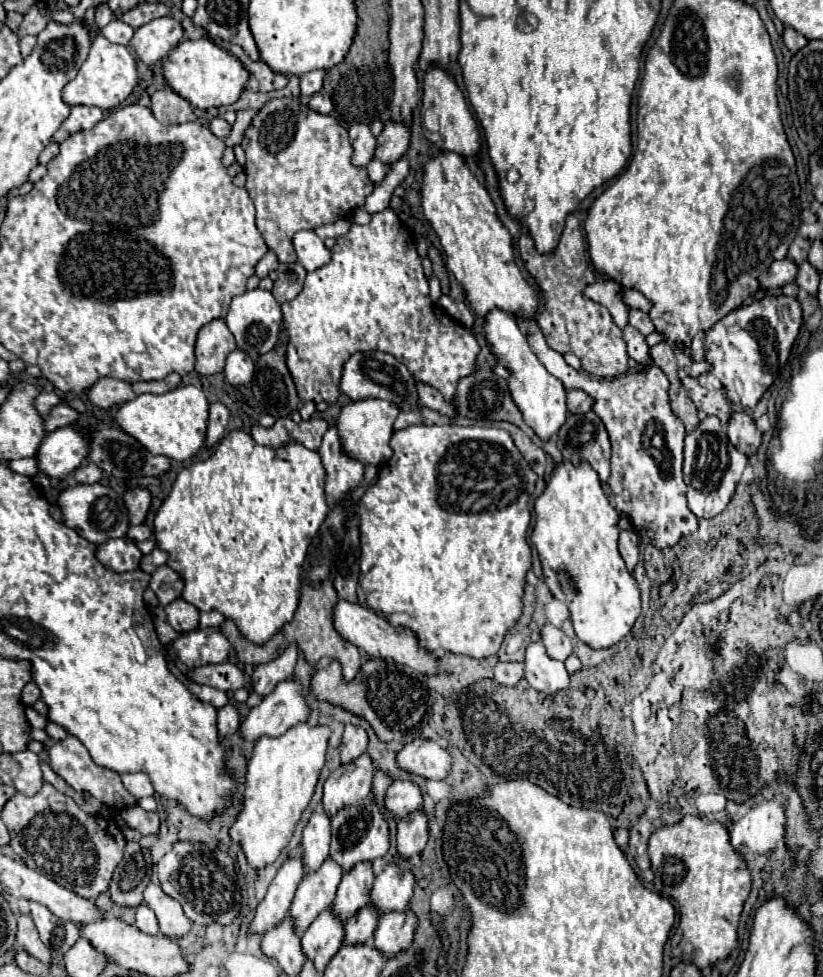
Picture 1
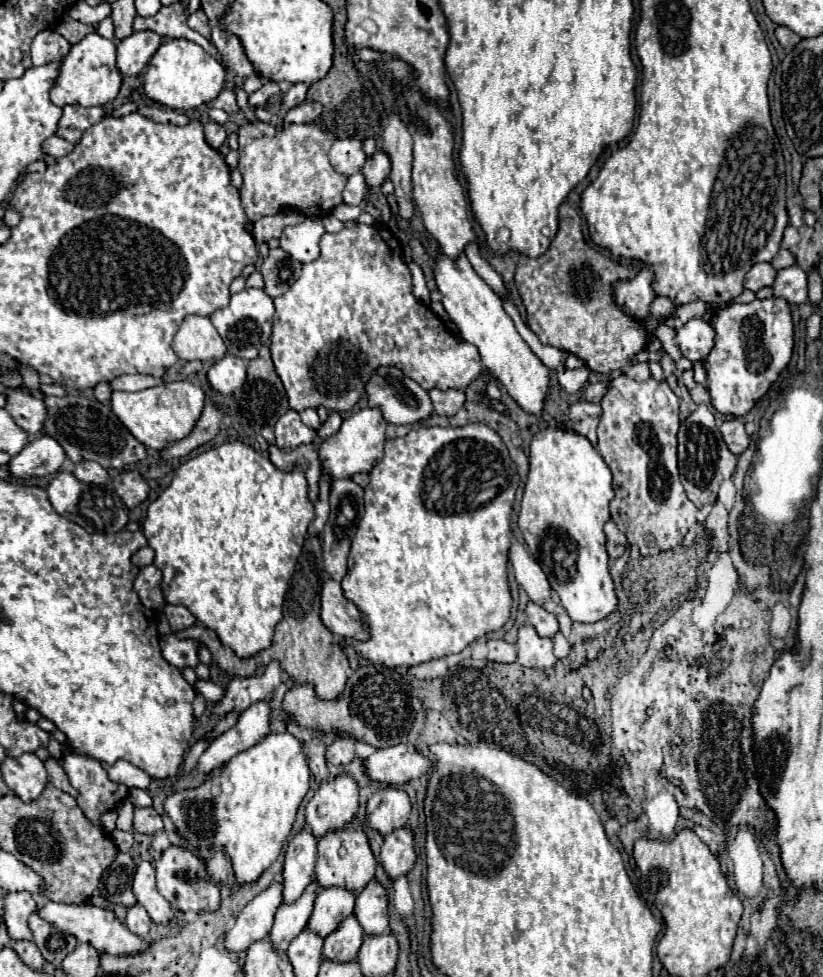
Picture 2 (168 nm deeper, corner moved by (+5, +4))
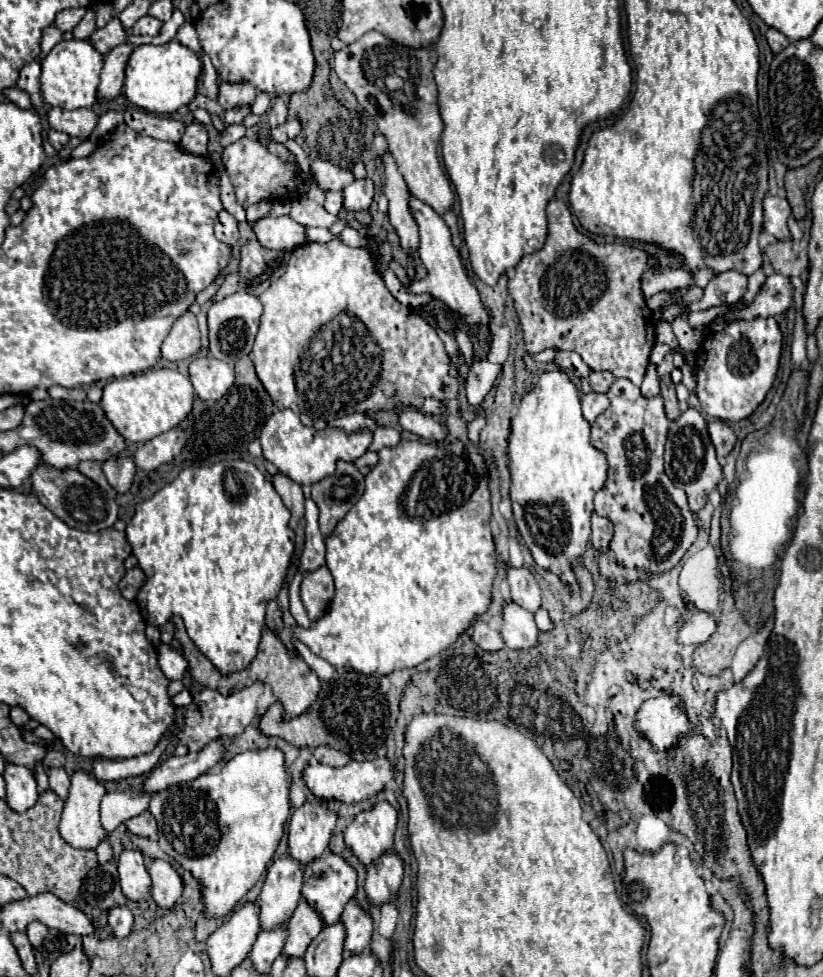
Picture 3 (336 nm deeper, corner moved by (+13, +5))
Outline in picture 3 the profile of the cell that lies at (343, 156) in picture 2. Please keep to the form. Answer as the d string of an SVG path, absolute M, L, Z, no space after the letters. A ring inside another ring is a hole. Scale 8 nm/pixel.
M322 158L312 160L312 172L314 172L316 184L322 190L342 190L344 186L354 182L354 174L350 170L344 170L334 162L322 160Z

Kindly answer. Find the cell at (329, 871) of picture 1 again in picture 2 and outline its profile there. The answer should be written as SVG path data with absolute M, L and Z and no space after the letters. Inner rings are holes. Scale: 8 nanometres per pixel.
M316 881L310 883L306 893L292 905L280 905L274 917L274 927L270 931L270 943L276 953L284 953L290 945L290 941L304 931L310 915L312 915L312 903L316 897L318 885Z

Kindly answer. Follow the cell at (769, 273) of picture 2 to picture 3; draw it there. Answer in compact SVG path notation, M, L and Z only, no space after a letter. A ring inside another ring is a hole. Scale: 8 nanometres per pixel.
M726 270L714 276L704 288L702 300L686 306L686 310L696 312L696 310L708 310L718 304L734 304L742 300L742 296L746 294L746 288L748 288L748 278L742 272Z

